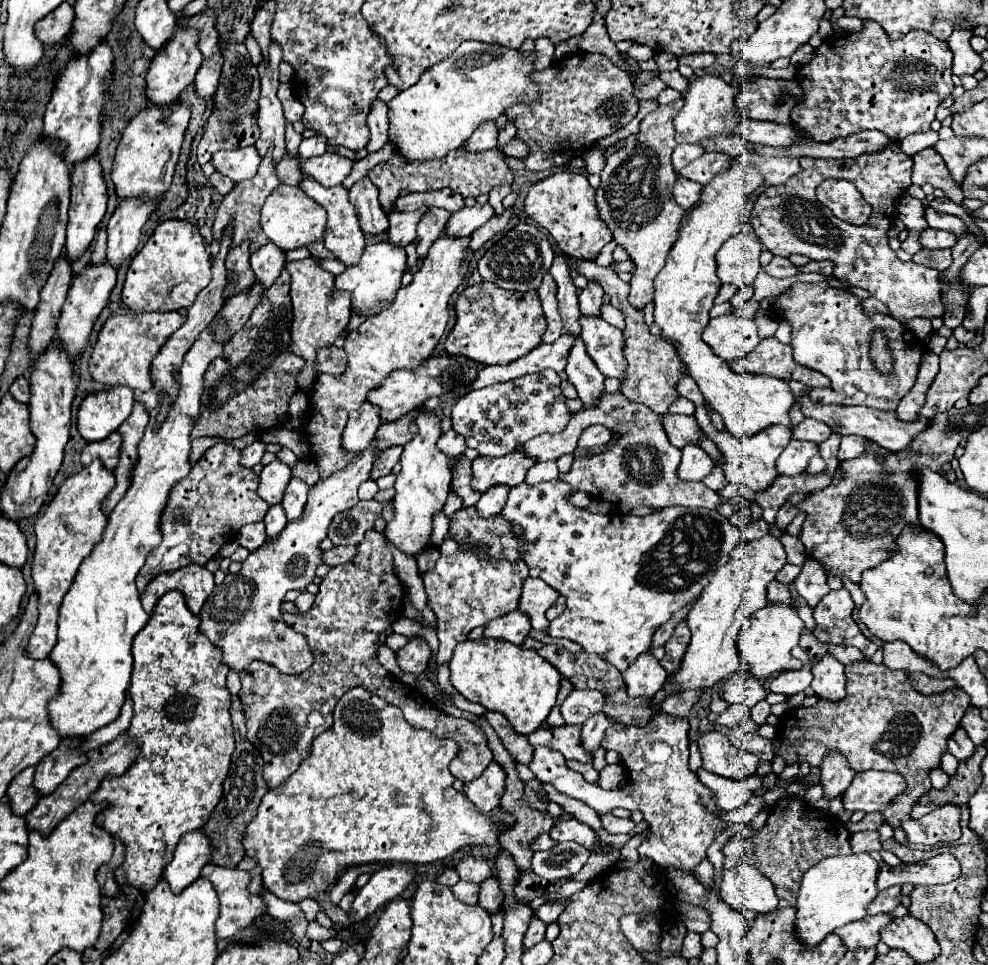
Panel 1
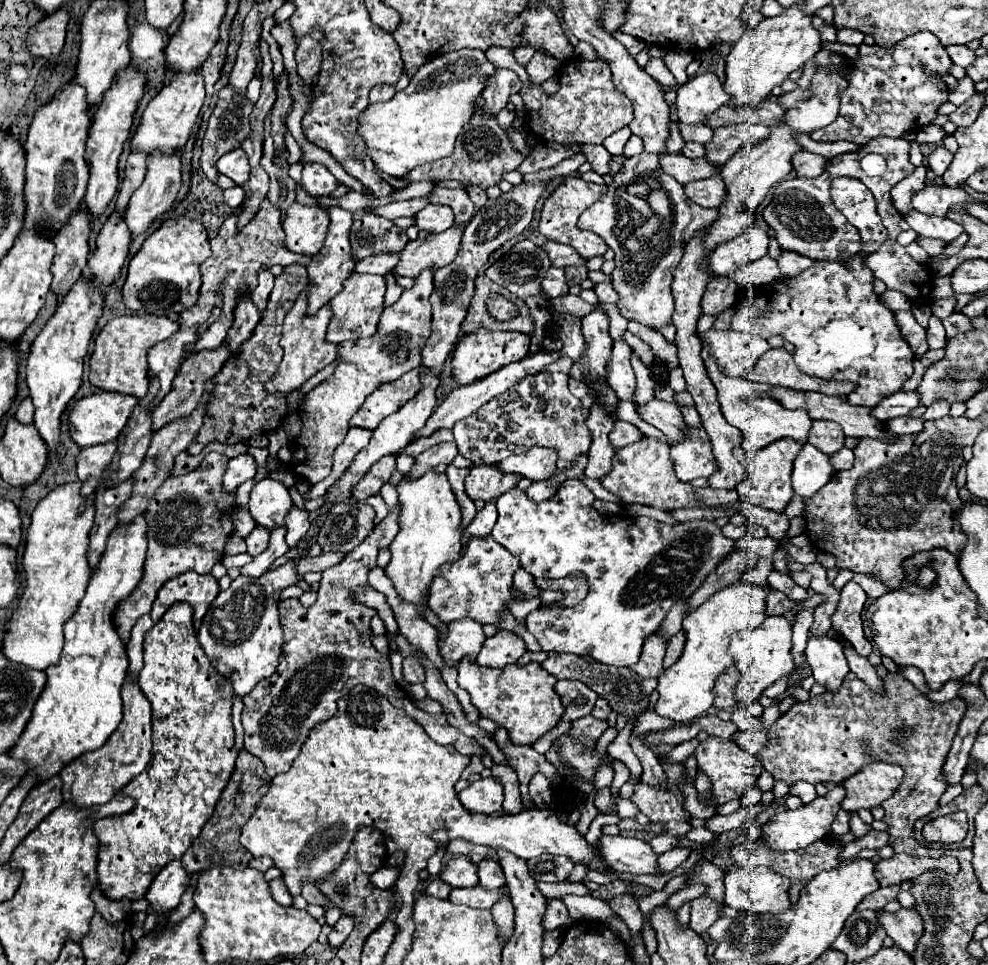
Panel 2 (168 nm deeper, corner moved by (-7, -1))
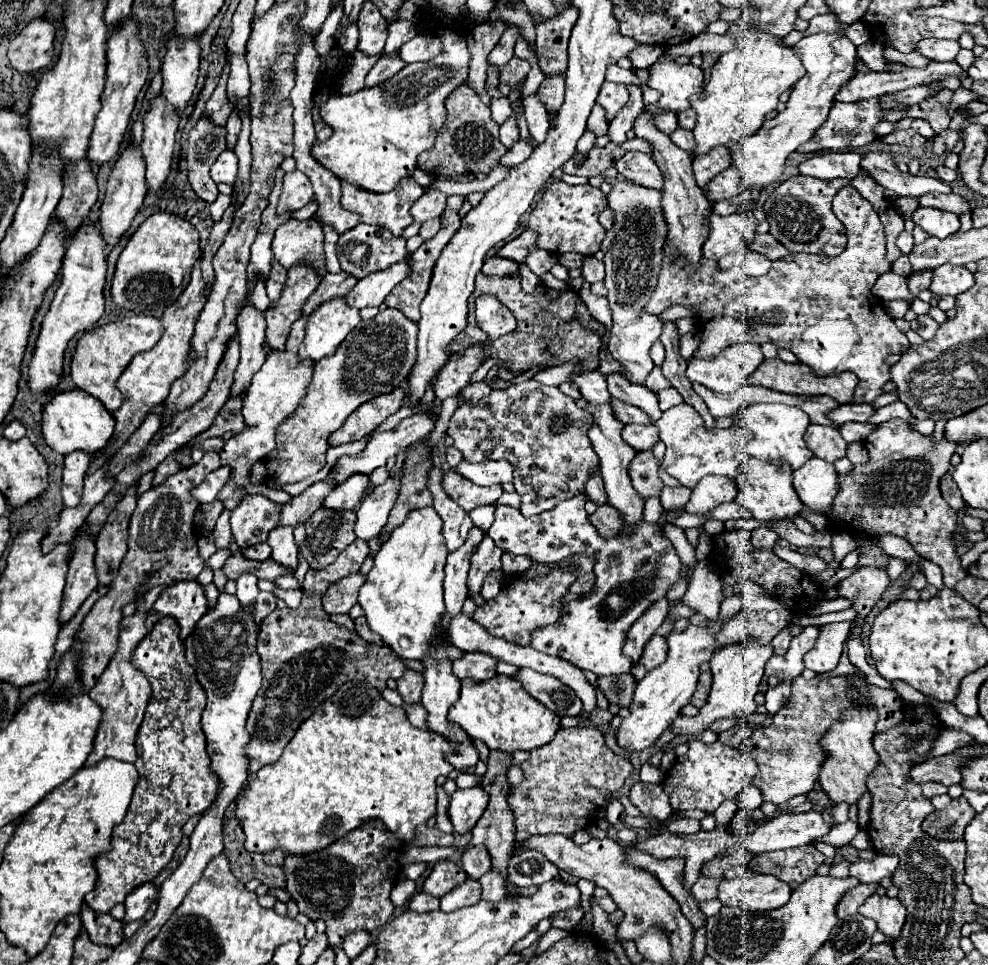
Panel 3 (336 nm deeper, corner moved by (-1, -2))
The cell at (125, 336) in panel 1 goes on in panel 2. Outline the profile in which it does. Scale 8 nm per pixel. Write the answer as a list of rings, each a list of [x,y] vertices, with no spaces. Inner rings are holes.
[[[132,315],[116,317],[104,325],[94,341],[94,353],[90,355],[90,383],[102,391],[124,393],[142,399],[148,391],[146,379],[146,353],[156,343],[172,337],[178,331],[178,323],[158,315]]]

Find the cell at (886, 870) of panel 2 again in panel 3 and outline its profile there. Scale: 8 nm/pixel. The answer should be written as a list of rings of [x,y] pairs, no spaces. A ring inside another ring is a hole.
[[[876,854],[874,860],[858,860],[850,866],[850,876],[858,878],[864,884],[880,882],[886,876],[892,876],[898,868],[898,858],[896,856],[880,856]]]

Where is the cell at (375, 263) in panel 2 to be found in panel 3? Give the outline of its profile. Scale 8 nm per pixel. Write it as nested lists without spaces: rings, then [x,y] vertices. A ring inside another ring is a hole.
[[[338,272],[338,274],[330,274],[324,276],[324,280],[320,282],[316,294],[312,294],[312,298],[308,298],[308,304],[304,304],[306,308],[302,310],[304,316],[310,316],[312,310],[316,306],[320,306],[322,302],[334,298],[334,296],[342,296],[342,294],[348,294],[354,286],[356,286],[356,276],[348,276],[348,272]]]

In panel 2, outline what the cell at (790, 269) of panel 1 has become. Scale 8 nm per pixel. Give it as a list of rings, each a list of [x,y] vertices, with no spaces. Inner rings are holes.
[[[764,255],[762,259],[756,259],[752,263],[746,263],[736,271],[736,283],[740,285],[766,285],[780,277],[780,269],[776,267],[776,261],[770,255]]]

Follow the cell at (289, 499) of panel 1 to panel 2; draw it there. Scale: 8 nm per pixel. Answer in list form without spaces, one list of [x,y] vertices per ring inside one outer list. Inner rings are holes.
[[[292,507],[290,515],[286,517],[286,543],[288,547],[296,547],[300,543],[300,539],[308,533],[310,523],[308,523],[308,511],[300,511],[296,507]]]

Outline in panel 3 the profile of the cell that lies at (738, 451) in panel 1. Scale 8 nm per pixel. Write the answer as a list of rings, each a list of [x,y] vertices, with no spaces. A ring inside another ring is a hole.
[[[750,458],[750,462],[740,466],[740,472],[735,478],[738,487],[736,502],[746,506],[752,516],[760,522],[778,520],[778,518],[794,518],[800,510],[800,498],[796,490],[792,490],[792,470],[790,468],[776,468],[776,464],[764,464],[762,460]]]

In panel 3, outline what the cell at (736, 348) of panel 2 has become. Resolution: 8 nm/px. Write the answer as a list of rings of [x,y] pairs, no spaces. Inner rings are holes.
[[[732,344],[714,358],[690,358],[686,376],[690,382],[730,394],[746,384],[746,378],[762,360],[764,356],[758,344]]]

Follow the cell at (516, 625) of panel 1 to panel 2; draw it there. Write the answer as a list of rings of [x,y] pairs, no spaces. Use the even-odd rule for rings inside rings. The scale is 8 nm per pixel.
[[[498,631],[494,637],[488,637],[484,641],[476,663],[482,667],[506,667],[510,663],[516,663],[522,655],[524,641],[510,631]]]

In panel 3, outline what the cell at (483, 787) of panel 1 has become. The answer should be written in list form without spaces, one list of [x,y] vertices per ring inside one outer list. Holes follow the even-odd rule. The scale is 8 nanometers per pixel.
[[[480,786],[464,790],[458,788],[450,796],[450,808],[448,808],[448,816],[450,822],[454,824],[454,830],[460,834],[472,830],[486,806],[488,806],[488,792],[484,792]]]

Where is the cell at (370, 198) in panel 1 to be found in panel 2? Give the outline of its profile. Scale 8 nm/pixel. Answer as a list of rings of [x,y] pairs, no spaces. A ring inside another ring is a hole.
[[[372,213],[364,215],[358,223],[354,223],[350,231],[350,253],[356,261],[378,253],[400,253],[404,251],[406,243],[406,229],[400,229],[392,221],[386,221]]]

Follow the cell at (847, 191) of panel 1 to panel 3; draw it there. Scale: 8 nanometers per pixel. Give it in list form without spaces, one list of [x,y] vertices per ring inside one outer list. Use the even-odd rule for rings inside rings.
[[[844,186],[840,192],[836,192],[832,212],[846,226],[848,236],[848,246],[840,256],[828,258],[820,254],[788,254],[786,258],[774,262],[770,272],[760,278],[748,278],[738,266],[732,266],[730,270],[718,270],[716,262],[706,258],[702,260],[702,266],[694,270],[686,266],[684,260],[674,260],[666,244],[658,286],[646,306],[646,312],[662,314],[670,304],[692,306],[696,310],[698,326],[702,326],[704,332],[704,340],[694,356],[716,356],[720,350],[736,342],[774,342],[778,348],[790,350],[800,362],[810,366],[816,376],[854,372],[860,382],[854,390],[852,402],[874,402],[884,392],[884,384],[890,382],[890,364],[886,358],[892,354],[904,354],[910,348],[910,342],[886,314],[882,300],[872,294],[876,278],[890,270],[890,264],[884,260],[884,226],[878,214],[874,212],[872,204],[852,186]]]

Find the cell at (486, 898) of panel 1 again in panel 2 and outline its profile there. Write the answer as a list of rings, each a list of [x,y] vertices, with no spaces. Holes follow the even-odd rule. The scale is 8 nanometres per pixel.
[[[486,857],[484,861],[476,863],[478,867],[478,883],[484,889],[502,889],[506,879],[502,879],[502,867],[498,867],[498,861],[492,861],[492,857]]]

